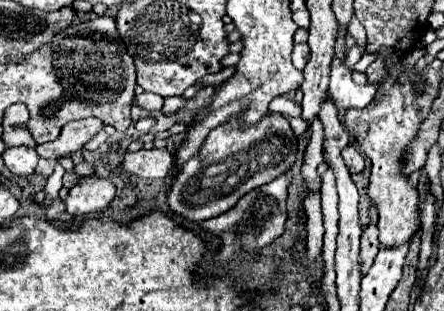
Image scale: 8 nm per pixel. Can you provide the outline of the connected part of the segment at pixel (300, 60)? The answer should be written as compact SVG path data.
M307 43L295 45L295 49L293 49L293 65L297 65L297 69L303 71L307 61L309 61L309 45Z

